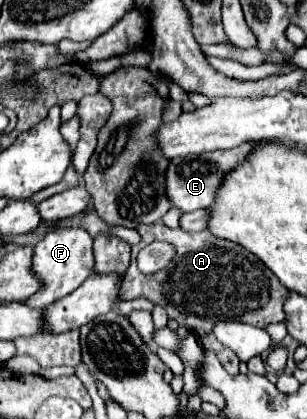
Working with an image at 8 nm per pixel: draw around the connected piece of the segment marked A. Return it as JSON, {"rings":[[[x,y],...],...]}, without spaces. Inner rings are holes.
{"rings":[[[156,222],[150,226],[138,226],[138,234],[142,236],[142,240],[140,244],[132,246],[132,264],[128,268],[128,274],[124,276],[120,300],[134,300],[144,296],[156,306],[162,306],[168,312],[170,320],[176,320],[180,326],[186,326],[190,332],[194,332],[200,338],[202,348],[212,350],[230,374],[238,374],[238,357],[232,350],[226,350],[226,346],[216,344],[216,336],[212,332],[214,324],[218,320],[238,320],[264,328],[272,322],[284,322],[282,306],[290,292],[252,252],[234,242],[216,238],[208,230],[192,234],[180,228],[172,230],[162,222]],[[154,240],[172,244],[176,248],[176,256],[164,270],[142,274],[136,266],[138,248],[144,248]]]}

